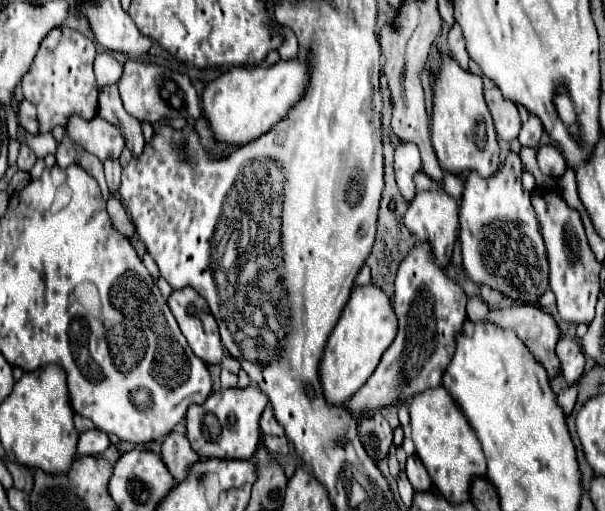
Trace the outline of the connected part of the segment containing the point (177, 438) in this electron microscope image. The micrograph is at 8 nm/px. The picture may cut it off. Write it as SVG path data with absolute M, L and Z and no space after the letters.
M171 432L165 438L161 446L161 458L165 460L169 472L173 474L175 484L179 484L185 478L185 468L199 460L195 450L189 446L189 440L179 432Z

